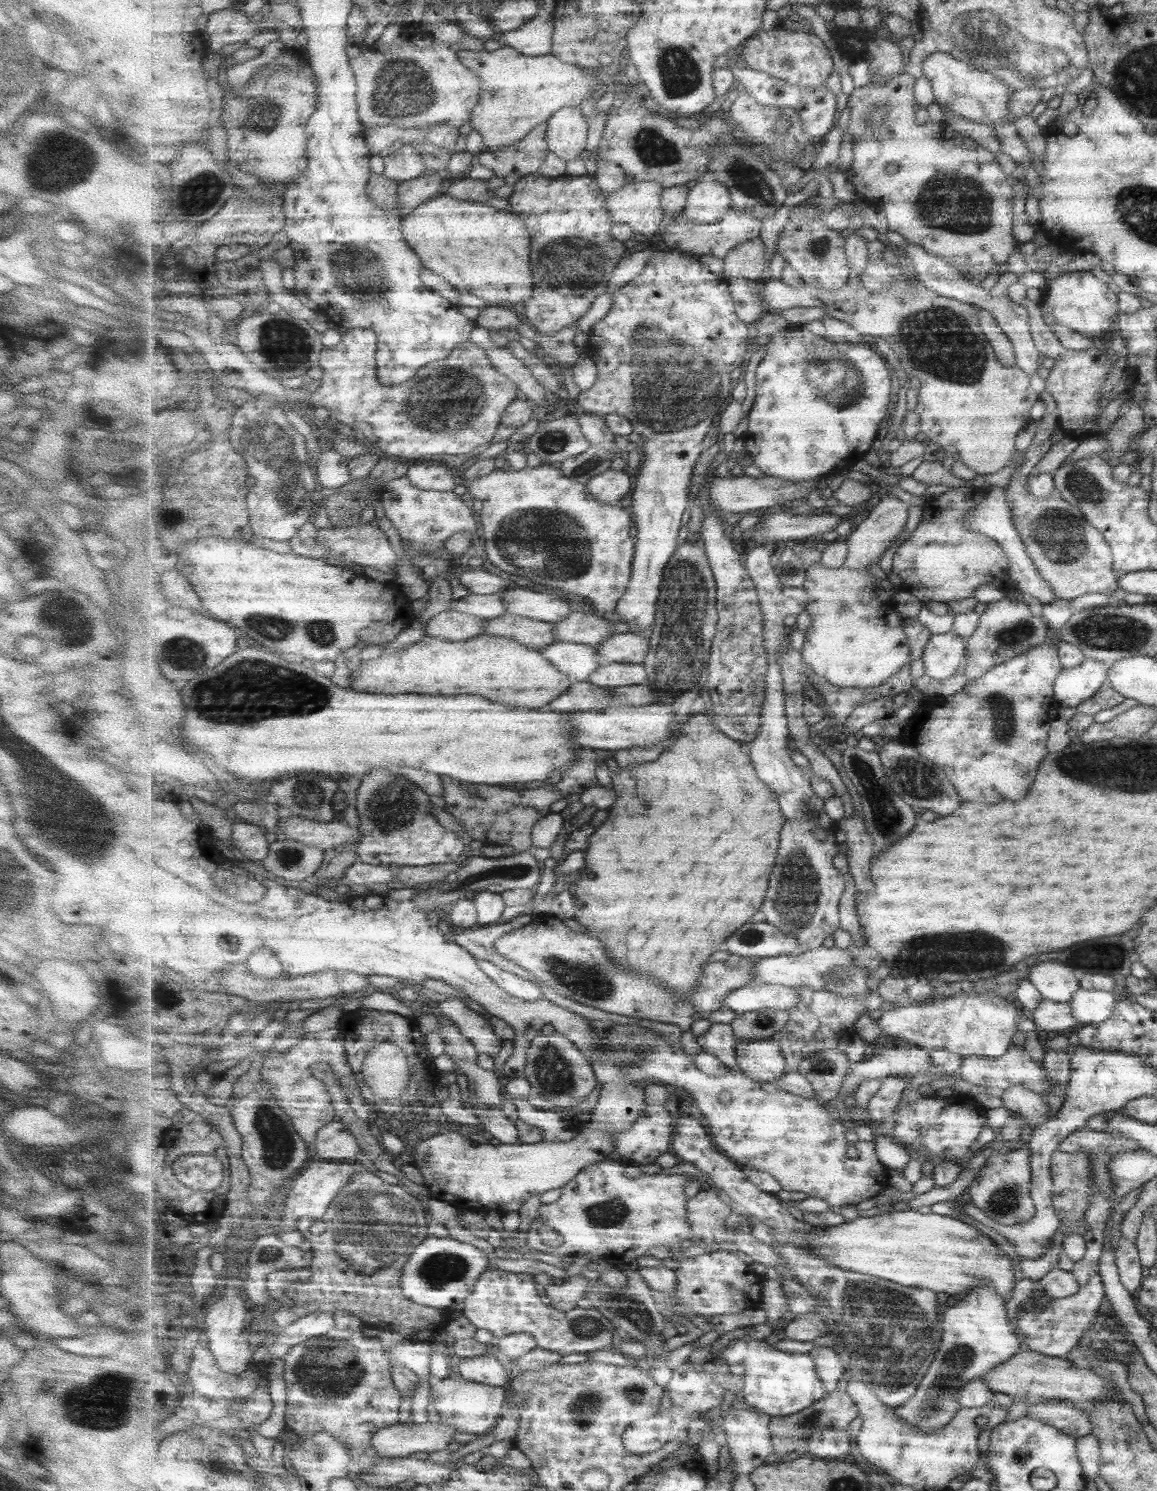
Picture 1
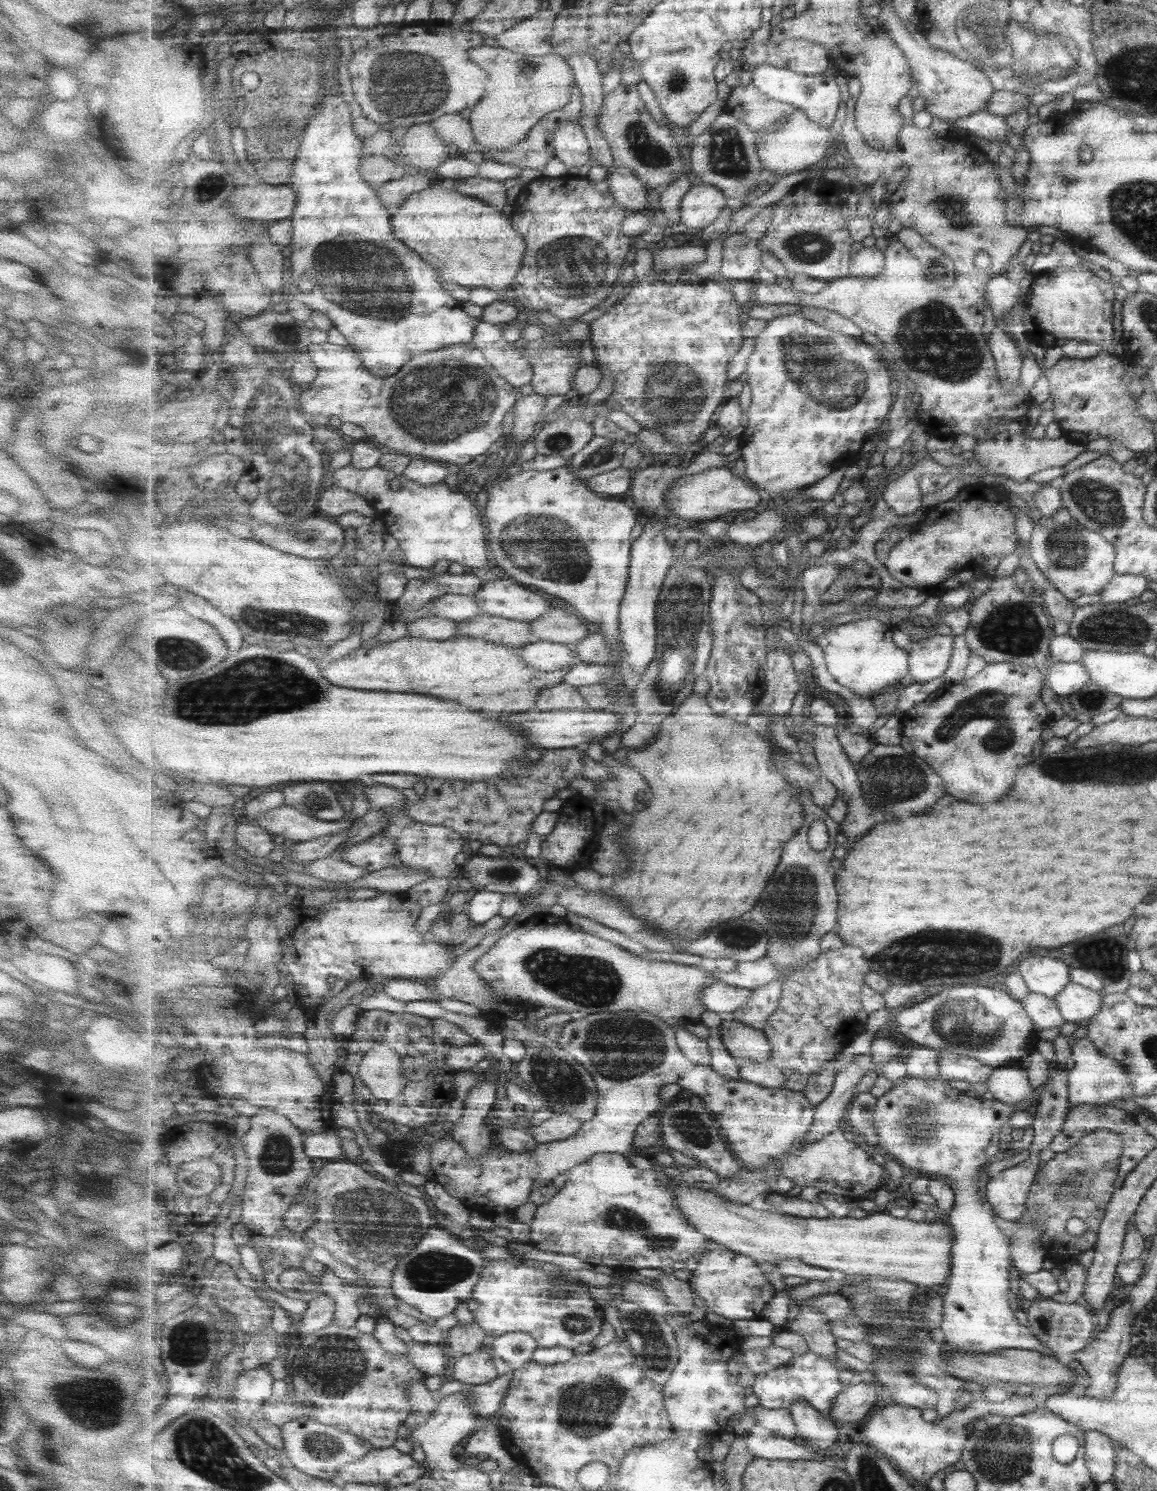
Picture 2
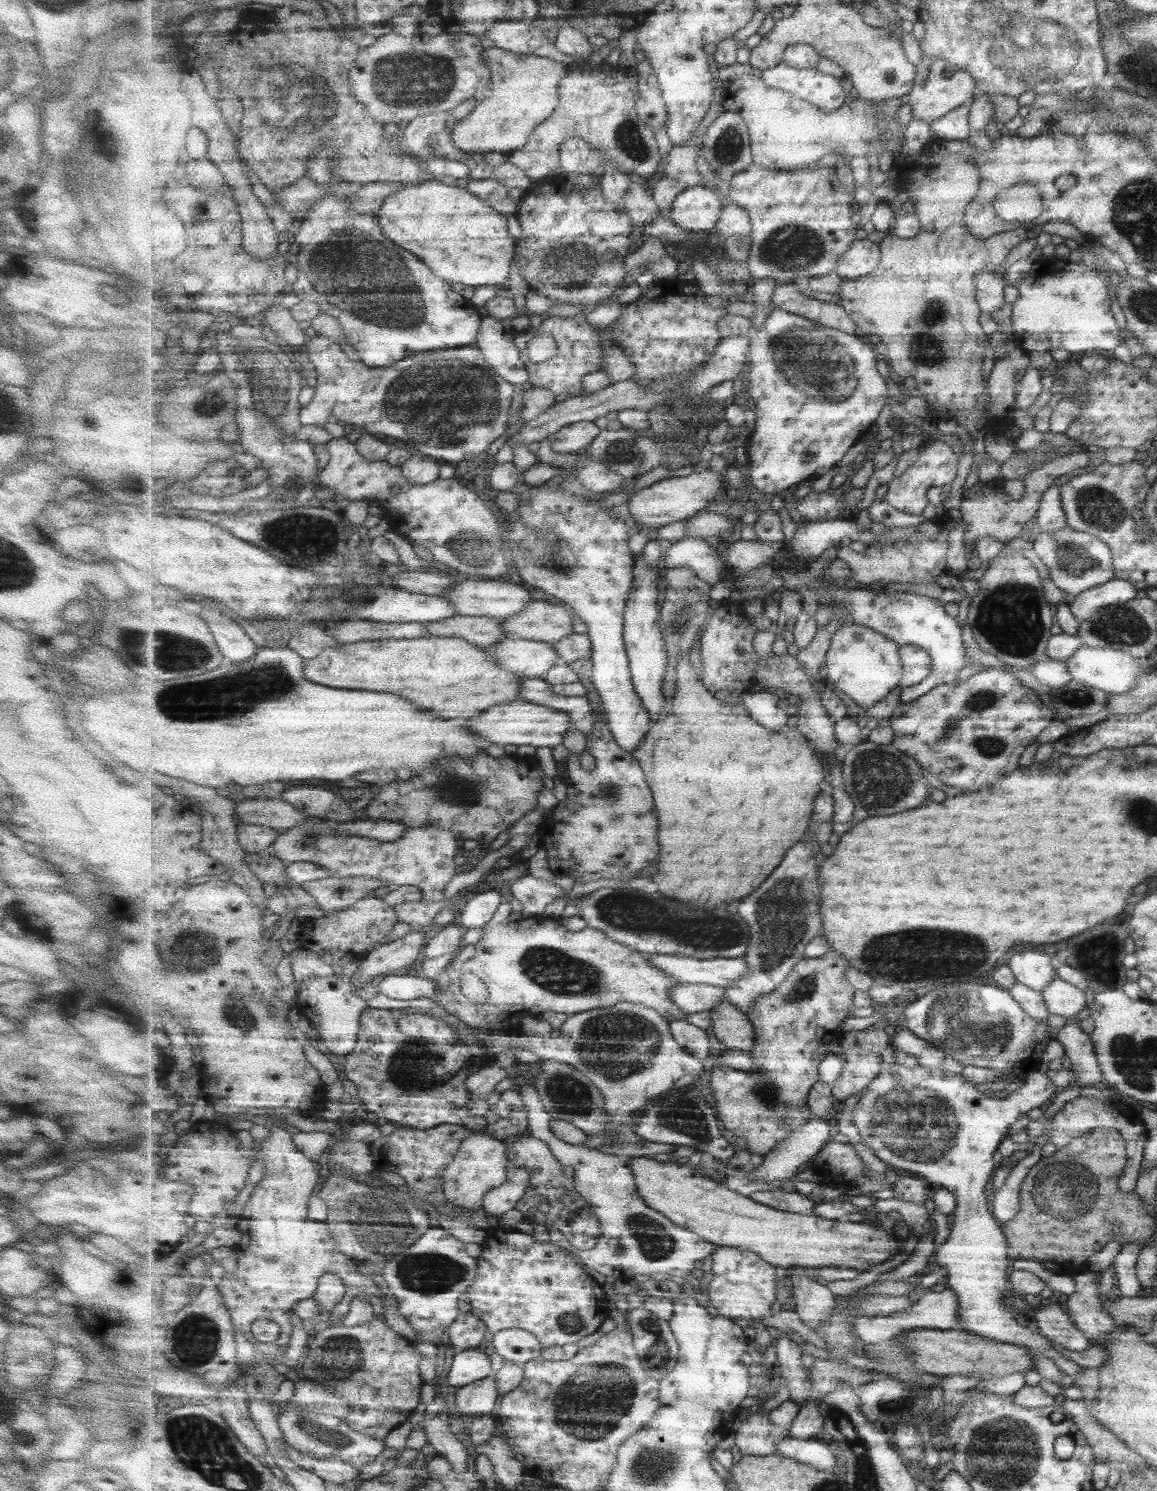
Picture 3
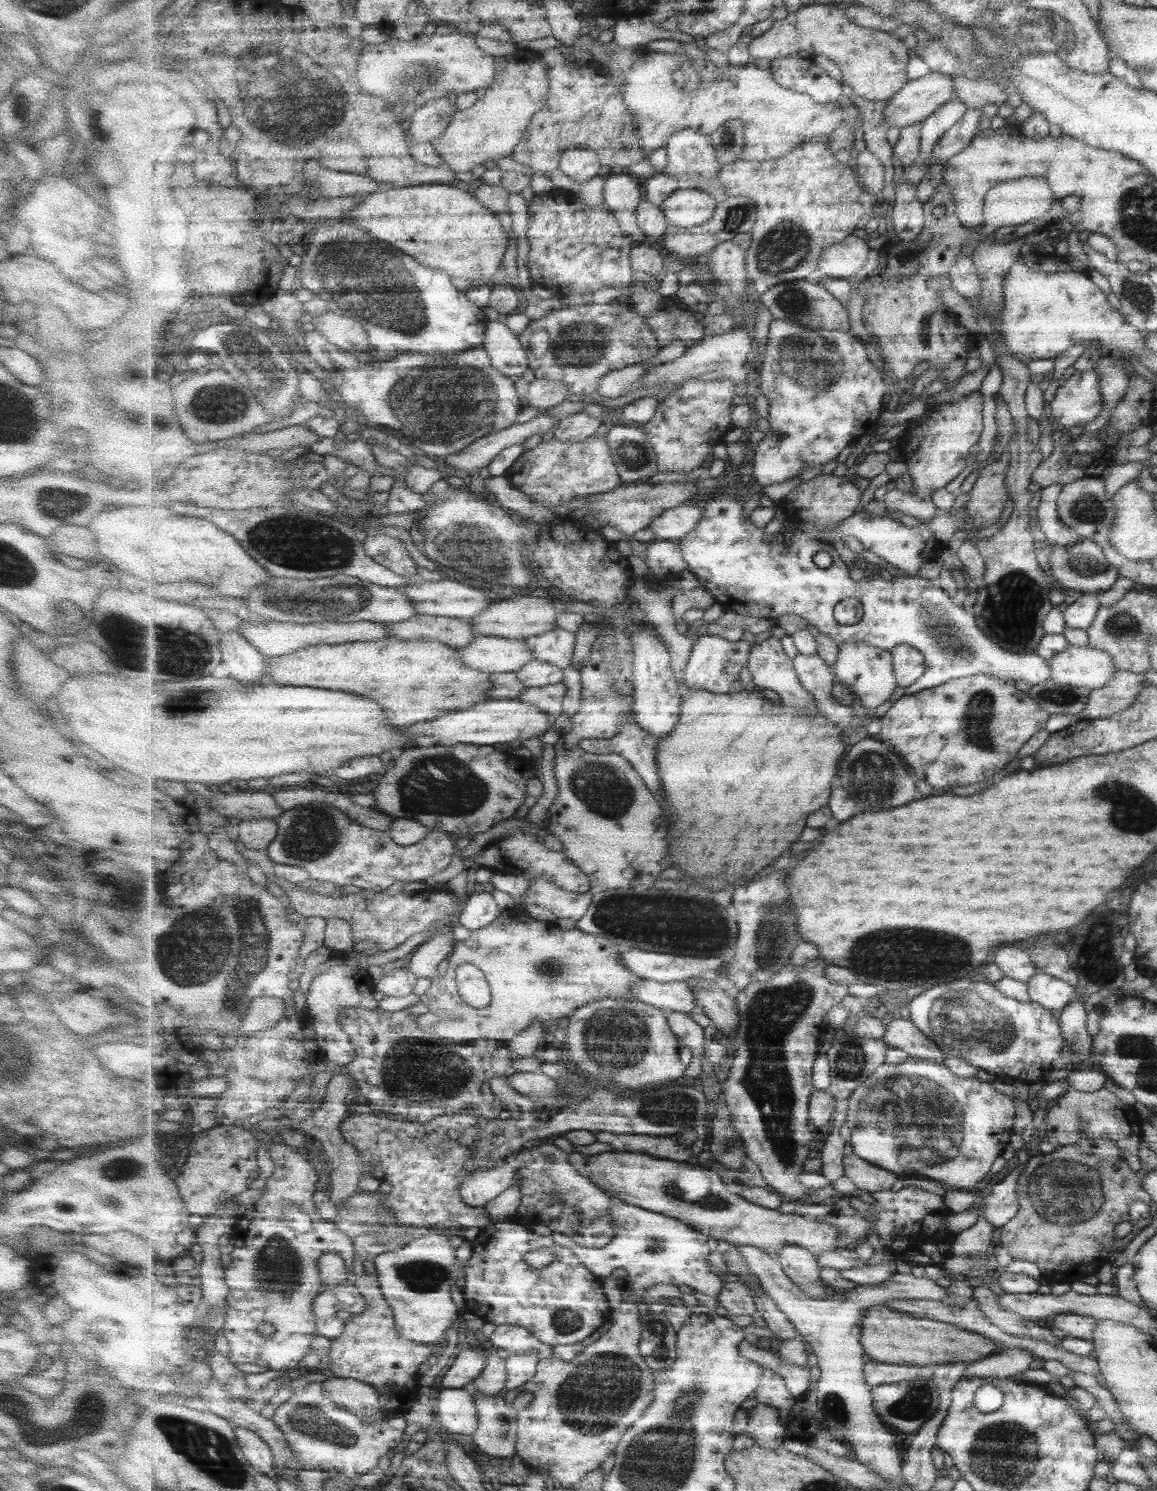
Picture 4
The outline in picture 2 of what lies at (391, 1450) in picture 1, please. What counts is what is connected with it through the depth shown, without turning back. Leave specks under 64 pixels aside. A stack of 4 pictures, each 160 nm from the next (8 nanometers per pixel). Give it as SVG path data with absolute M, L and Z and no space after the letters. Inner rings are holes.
M469 1390L440 1397L438 1406L435 1409L434 1415L424 1422L418 1424L415 1428L410 1429L410 1440L413 1446L420 1446L425 1454L423 1466L426 1471L429 1470L457 1470L463 1466L461 1458L453 1453L453 1446L457 1448L457 1444L473 1435L478 1427L479 1416L476 1413L477 1404L473 1407L471 1401L471 1393Z

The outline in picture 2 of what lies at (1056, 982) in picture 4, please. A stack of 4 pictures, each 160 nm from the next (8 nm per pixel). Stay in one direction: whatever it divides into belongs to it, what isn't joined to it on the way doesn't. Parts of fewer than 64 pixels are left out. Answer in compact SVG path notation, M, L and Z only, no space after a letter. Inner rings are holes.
M1069 982L1053 1000L1063 1020L1076 1023L1088 1021L1099 1012L1102 995L1100 991L1092 991Z

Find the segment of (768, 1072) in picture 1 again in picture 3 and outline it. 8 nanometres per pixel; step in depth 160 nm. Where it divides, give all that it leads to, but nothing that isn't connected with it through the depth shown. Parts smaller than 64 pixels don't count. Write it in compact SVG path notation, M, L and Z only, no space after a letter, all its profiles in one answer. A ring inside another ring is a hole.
M722 1000L719 1006L710 1010L713 1034L720 1049L739 1050L750 1053L756 1045L756 1028L748 1017L729 1000Z

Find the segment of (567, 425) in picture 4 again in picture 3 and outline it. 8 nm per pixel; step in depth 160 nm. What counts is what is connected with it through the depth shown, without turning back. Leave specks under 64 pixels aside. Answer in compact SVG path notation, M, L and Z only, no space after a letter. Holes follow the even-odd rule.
M596 421L576 422L547 438L555 452L577 455L595 441L601 429Z

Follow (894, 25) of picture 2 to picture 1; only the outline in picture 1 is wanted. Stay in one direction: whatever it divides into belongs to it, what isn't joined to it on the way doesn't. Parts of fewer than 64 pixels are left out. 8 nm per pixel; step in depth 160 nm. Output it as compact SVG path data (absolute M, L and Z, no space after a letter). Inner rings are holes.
M935 52L924 60L921 74L932 84L935 103L953 114L991 127L1016 121L1010 111L1011 95L1015 90L991 71L983 70L974 63L963 62L953 54Z

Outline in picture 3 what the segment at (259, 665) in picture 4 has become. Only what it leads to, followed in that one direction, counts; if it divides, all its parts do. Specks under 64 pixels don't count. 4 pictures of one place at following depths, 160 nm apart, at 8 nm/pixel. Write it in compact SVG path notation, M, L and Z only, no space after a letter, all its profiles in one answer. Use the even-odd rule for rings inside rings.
M205 608L203 618L207 618L207 626L221 654L233 662L252 657L260 647L245 634L243 626L239 626L233 618L225 616L215 608Z

